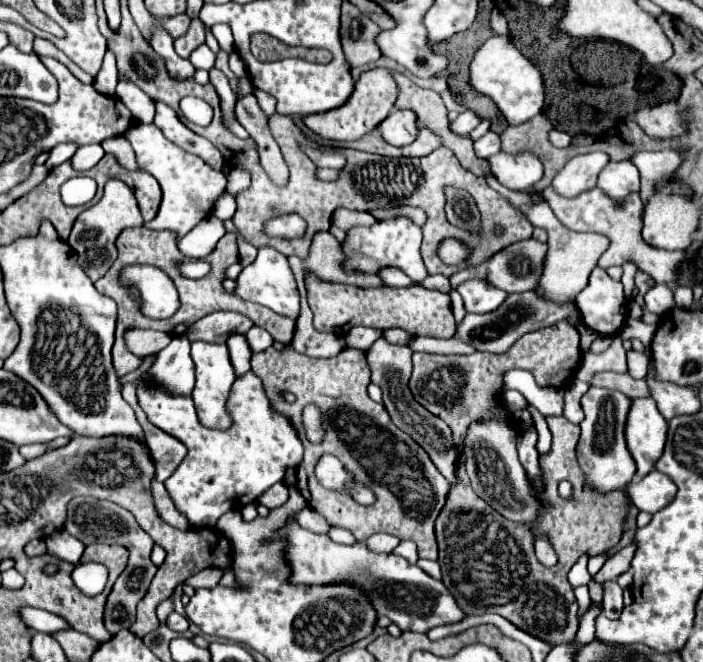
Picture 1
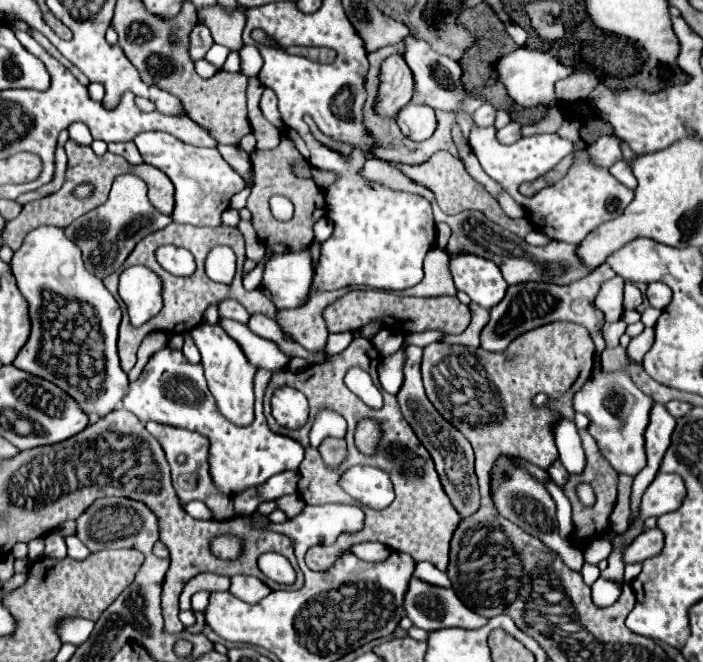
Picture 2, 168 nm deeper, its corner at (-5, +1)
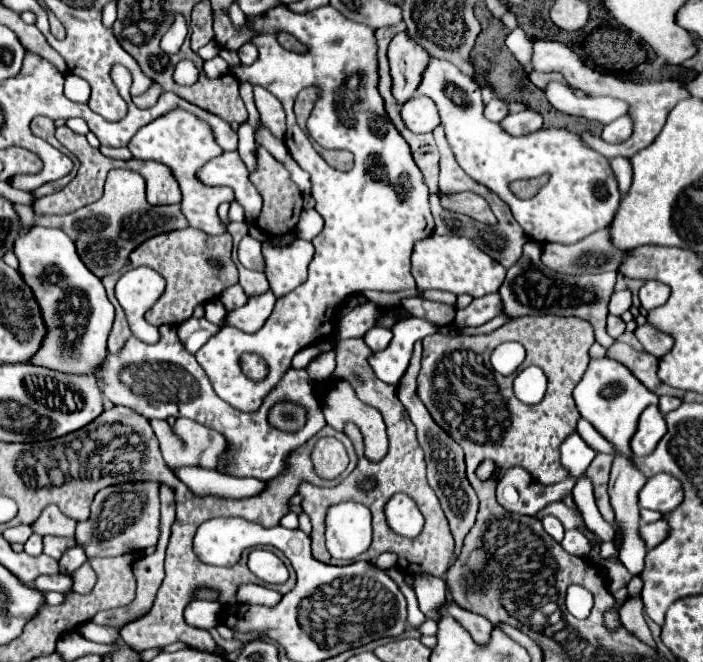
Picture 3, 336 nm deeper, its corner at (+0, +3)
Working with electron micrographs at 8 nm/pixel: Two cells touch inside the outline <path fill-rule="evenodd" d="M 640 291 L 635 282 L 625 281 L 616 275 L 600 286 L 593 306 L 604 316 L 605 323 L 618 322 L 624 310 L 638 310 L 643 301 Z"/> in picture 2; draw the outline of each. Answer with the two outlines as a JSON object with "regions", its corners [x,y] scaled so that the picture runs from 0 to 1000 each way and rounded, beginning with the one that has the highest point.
{"regions":[[[[872,417],[862,423],[849,440],[844,462],[859,477],[861,488],[879,486],[888,471],[886,440],[889,423],[883,417]]],[[[889,424],[886,440],[886,461],[889,468],[906,467],[913,459],[913,441],[905,432],[903,426]]]]}

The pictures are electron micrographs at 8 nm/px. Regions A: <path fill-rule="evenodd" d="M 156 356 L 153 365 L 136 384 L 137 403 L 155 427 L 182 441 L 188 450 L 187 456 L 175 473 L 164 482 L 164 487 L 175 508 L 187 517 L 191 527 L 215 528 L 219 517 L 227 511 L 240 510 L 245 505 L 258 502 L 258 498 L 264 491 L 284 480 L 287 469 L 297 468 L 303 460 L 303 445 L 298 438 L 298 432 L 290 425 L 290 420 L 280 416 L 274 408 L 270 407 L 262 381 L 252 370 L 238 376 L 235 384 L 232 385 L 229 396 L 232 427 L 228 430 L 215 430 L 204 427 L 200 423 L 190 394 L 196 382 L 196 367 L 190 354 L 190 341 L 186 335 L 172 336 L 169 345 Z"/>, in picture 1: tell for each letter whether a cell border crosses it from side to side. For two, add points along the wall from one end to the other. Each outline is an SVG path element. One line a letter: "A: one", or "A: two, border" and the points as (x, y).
A: two, border (144, 377), (149, 377), (170, 392), (190, 394)

